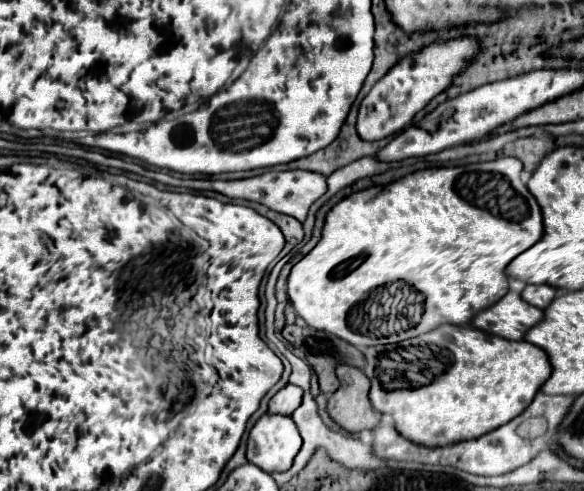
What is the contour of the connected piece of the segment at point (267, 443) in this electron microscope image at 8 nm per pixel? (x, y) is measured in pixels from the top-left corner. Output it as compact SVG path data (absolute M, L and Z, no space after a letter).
M266 413L250 431L248 461L266 473L286 471L300 451L300 445L302 437L290 415Z

